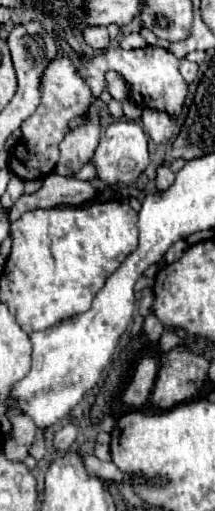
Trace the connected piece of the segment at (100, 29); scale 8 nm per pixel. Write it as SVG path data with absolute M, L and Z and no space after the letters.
M87 26L83 28L83 38L93 50L105 50L109 46L109 34L105 26Z

